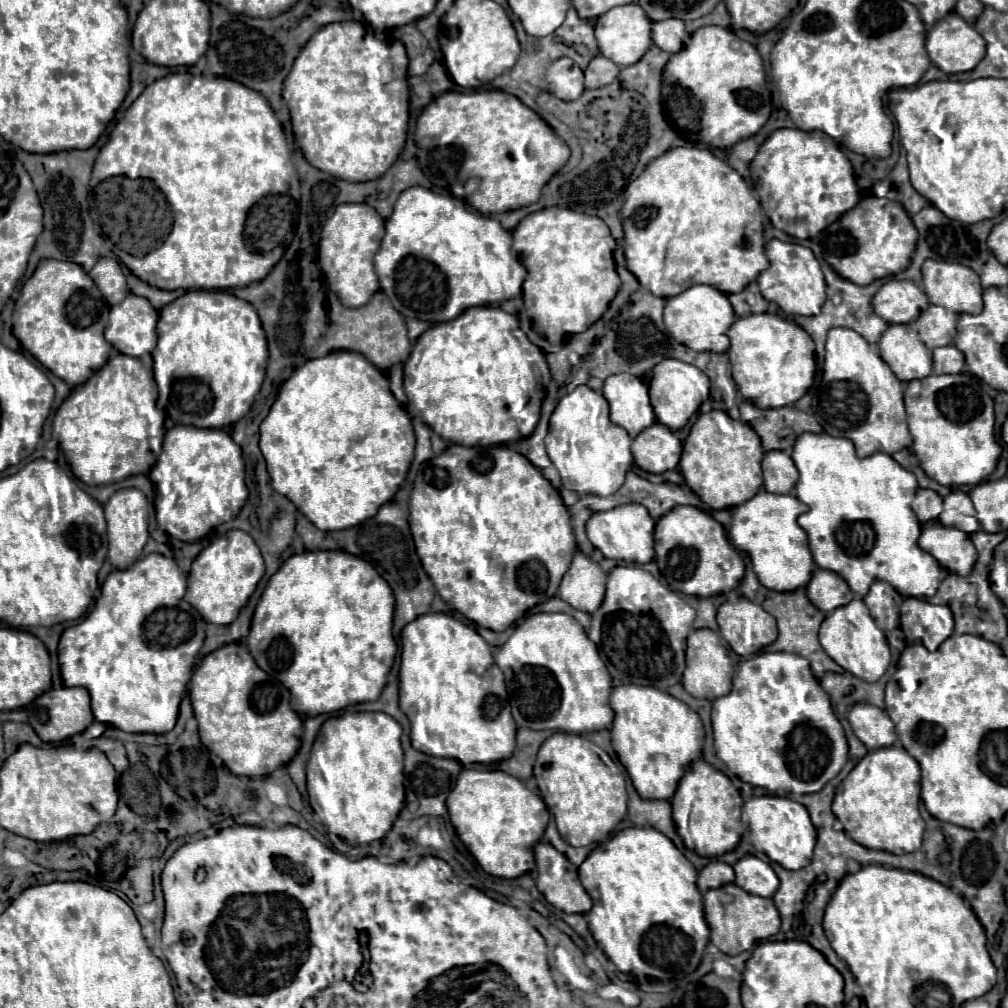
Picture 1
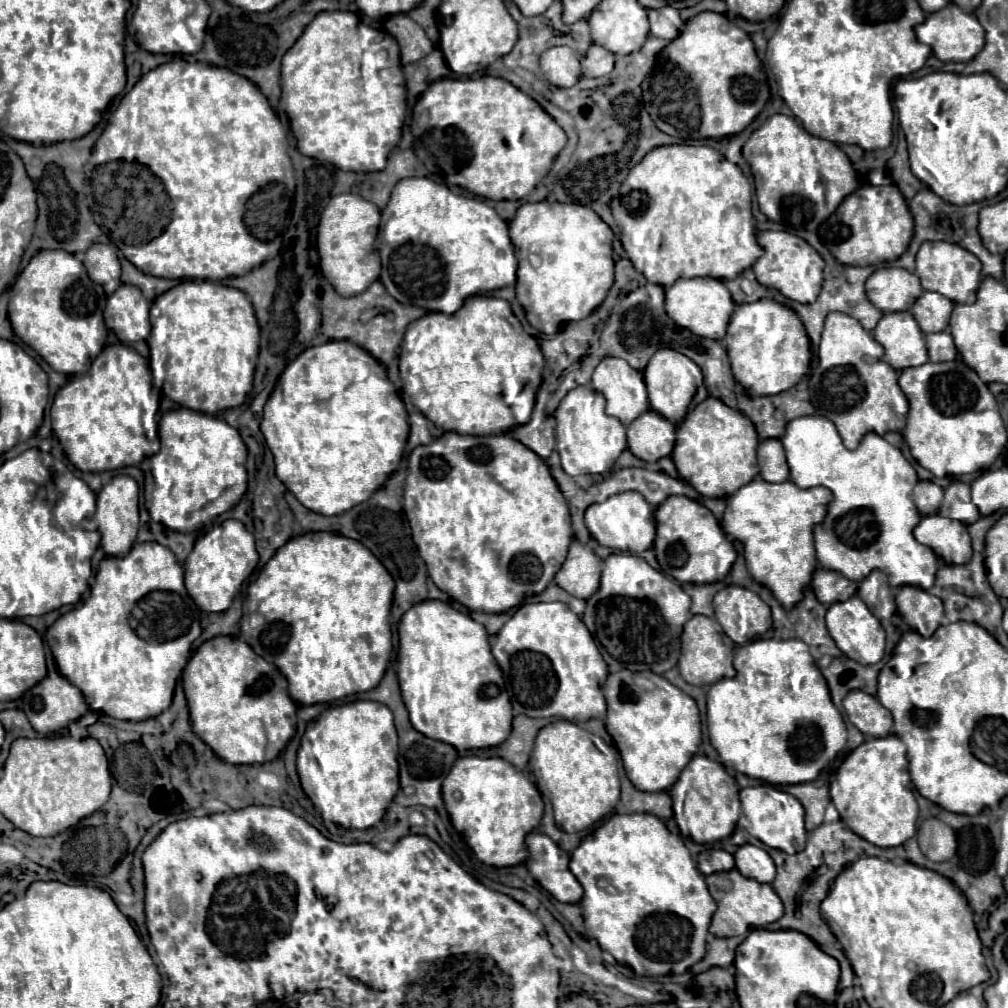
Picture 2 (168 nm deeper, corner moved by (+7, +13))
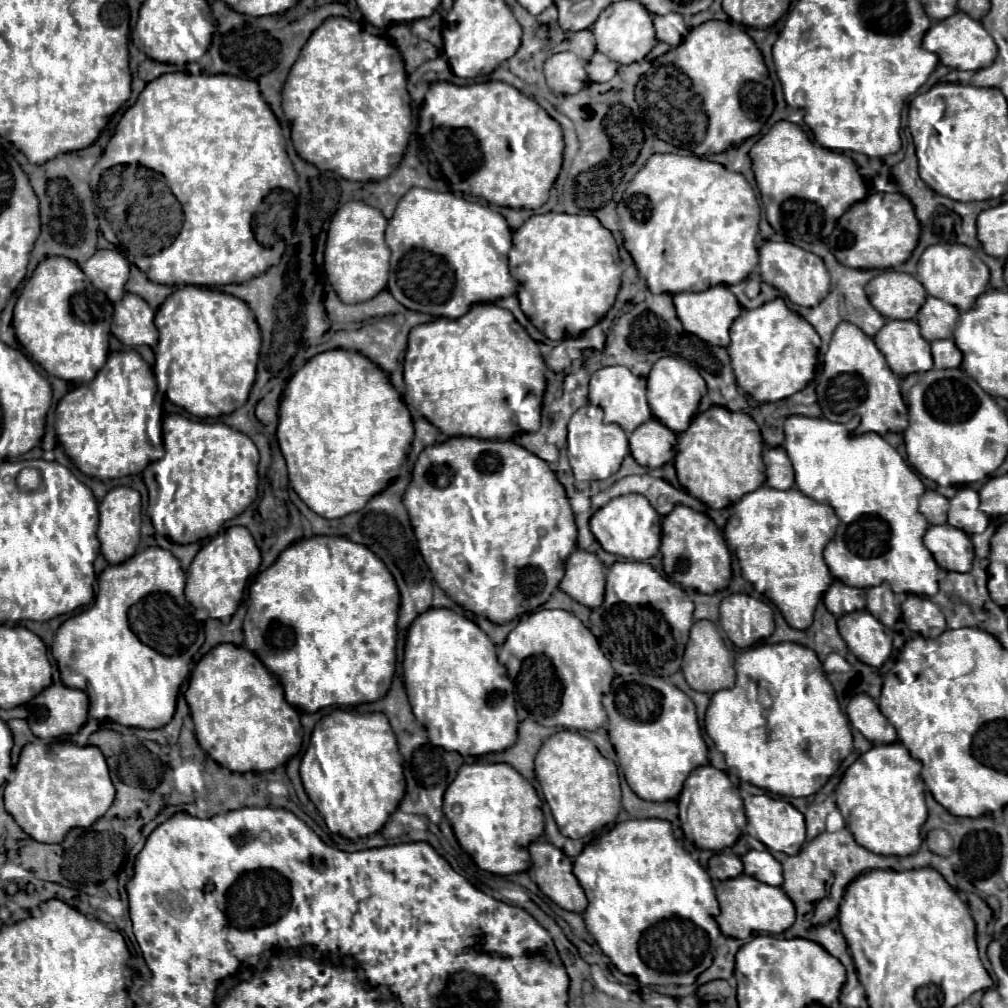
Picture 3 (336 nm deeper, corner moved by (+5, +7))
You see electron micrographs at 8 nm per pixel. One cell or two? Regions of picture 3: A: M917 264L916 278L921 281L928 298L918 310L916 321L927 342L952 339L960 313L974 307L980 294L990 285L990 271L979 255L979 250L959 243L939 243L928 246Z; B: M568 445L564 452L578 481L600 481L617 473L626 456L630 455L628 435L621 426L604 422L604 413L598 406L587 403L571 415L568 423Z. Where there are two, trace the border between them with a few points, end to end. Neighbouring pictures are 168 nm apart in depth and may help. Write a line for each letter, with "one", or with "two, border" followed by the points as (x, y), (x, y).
A: two, border (928, 296), (932, 295), (950, 303), (959, 313)
B: one

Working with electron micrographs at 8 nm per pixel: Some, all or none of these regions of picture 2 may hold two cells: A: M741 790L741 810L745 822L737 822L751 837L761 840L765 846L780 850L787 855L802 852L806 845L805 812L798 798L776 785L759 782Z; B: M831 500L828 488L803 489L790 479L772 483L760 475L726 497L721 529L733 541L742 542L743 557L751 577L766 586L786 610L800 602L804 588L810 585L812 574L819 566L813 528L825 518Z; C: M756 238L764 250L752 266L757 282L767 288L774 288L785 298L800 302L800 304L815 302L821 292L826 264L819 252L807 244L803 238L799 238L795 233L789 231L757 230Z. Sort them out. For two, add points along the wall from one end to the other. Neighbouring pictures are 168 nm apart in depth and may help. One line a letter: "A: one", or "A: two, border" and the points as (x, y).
A: one
B: one
C: one

